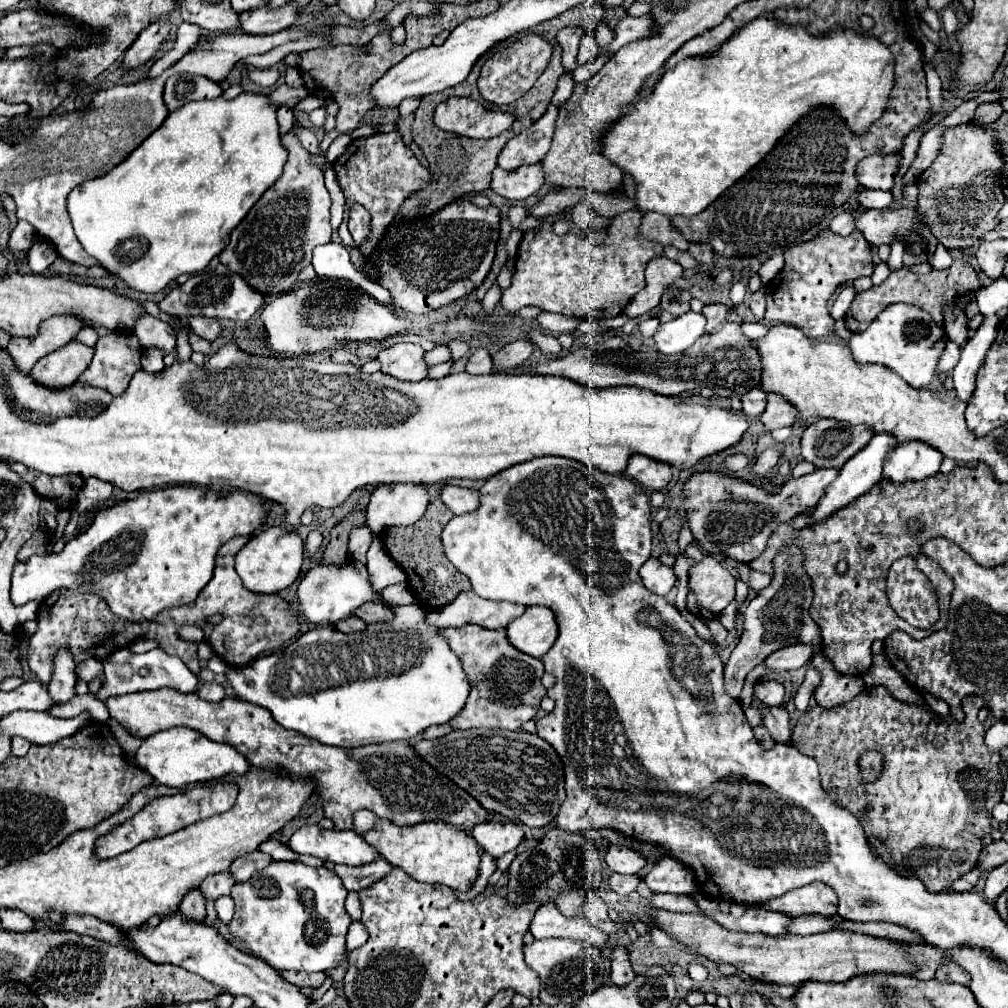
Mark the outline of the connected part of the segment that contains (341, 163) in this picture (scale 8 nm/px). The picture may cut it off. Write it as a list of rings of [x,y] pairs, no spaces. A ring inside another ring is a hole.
[[[378,132],[374,136],[354,140],[348,146],[348,150],[332,164],[332,168],[346,196],[346,212],[352,204],[362,204],[372,216],[374,234],[368,240],[368,244],[360,248],[364,256],[372,252],[376,240],[380,240],[380,236],[386,232],[390,222],[396,218],[404,200],[422,188],[422,180],[426,180],[426,184],[430,182],[430,170],[418,162],[414,152],[402,142],[398,132],[390,132],[390,134]]]

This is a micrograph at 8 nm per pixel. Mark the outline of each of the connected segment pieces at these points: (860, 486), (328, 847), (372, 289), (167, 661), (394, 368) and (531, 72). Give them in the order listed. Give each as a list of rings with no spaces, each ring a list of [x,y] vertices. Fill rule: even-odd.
[[[882,432],[882,434],[874,434],[872,440],[856,454],[852,456],[844,466],[842,466],[842,472],[838,474],[838,478],[834,480],[834,484],[830,484],[830,488],[826,490],[826,496],[818,502],[818,506],[812,510],[812,524],[814,522],[822,522],[826,520],[826,516],[832,516],[836,510],[844,508],[846,504],[850,504],[852,500],[856,500],[858,496],[866,494],[874,484],[878,484],[882,480],[882,472],[884,472],[884,462],[888,460],[890,452],[894,452],[894,448],[898,446],[898,440],[896,436],[890,436],[888,432]]]
[[[316,824],[298,828],[288,846],[298,854],[310,854],[346,866],[364,866],[380,858],[378,850],[370,848],[354,830],[324,830]]]
[[[330,242],[330,244],[326,244],[326,246],[322,244],[322,246],[314,248],[312,266],[314,266],[314,270],[316,270],[316,274],[318,274],[320,278],[350,280],[361,286],[379,302],[385,305],[392,304],[388,290],[367,279],[352,266],[350,256],[348,256],[348,250],[344,248],[344,244]]]
[[[124,648],[122,652],[114,652],[114,656],[104,660],[104,686],[98,692],[98,698],[106,700],[108,696],[142,692],[142,690],[158,690],[158,688],[172,688],[178,692],[196,692],[196,686],[198,686],[198,676],[194,676],[178,656],[170,656],[162,652],[160,648],[154,648],[146,654],[134,654],[128,648]],[[124,664],[130,664],[128,676],[120,674],[120,666]]]
[[[394,344],[378,354],[378,362],[382,364],[382,372],[394,376],[398,380],[422,380],[426,378],[428,366],[422,364],[424,350],[416,344]]]
[[[526,34],[520,40],[514,40],[512,44],[498,50],[484,62],[484,66],[480,70],[480,78],[478,78],[480,94],[484,96],[484,100],[488,100],[492,104],[516,102],[542,76],[542,72],[548,66],[550,56],[552,56],[552,44],[542,34]]]

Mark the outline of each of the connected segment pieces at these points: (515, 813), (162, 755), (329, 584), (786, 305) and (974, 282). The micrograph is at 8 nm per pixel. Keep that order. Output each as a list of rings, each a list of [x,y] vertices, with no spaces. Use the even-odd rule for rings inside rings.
[[[456,730],[434,740],[412,742],[414,752],[428,762],[434,770],[454,780],[470,796],[474,796],[488,812],[498,812],[510,820],[518,820],[526,826],[548,826],[564,800],[564,764],[554,752],[554,748],[538,734],[528,734],[524,730]]]
[[[170,728],[164,732],[152,734],[138,748],[136,762],[142,770],[150,772],[154,780],[158,780],[164,786],[174,786],[174,788],[182,788],[190,782],[218,780],[228,774],[244,776],[250,770],[248,760],[240,752],[236,752],[232,746],[214,742],[192,728]]]
[[[350,560],[344,566],[318,564],[318,566],[310,568],[298,584],[296,602],[298,602],[298,614],[308,624],[332,626],[334,628],[340,620],[356,616],[356,610],[360,606],[364,606],[366,602],[380,602],[380,604],[386,604],[386,606],[406,606],[406,604],[412,604],[414,598],[412,598],[412,592],[410,592],[406,582],[392,584],[392,586],[386,586],[384,590],[376,592],[372,588],[370,574],[368,574],[366,566],[358,560]]]
[[[822,230],[814,240],[796,244],[794,248],[786,250],[784,258],[786,264],[782,272],[766,286],[768,308],[764,318],[798,326],[812,340],[834,336],[836,330],[834,320],[828,314],[828,302],[834,290],[848,280],[852,282],[860,276],[872,276],[874,264],[870,256],[870,244],[856,230],[850,236],[838,236]]]
[[[956,258],[950,268],[932,270],[930,274],[916,274],[908,268],[898,268],[898,270],[892,270],[890,276],[880,286],[872,286],[870,290],[858,292],[850,310],[844,316],[844,322],[846,322],[846,328],[850,332],[864,332],[864,328],[870,326],[872,320],[884,308],[888,308],[890,304],[896,304],[896,302],[904,302],[904,304],[924,308],[934,318],[934,322],[944,330],[944,308],[954,304],[956,300],[960,300],[968,292],[976,292],[978,288],[982,288],[980,276],[974,270],[974,266],[970,262],[966,262],[964,258]]]

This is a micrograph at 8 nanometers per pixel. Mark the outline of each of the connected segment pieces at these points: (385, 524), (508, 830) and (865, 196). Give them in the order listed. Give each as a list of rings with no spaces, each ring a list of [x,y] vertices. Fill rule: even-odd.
[[[384,484],[370,494],[366,526],[380,534],[384,528],[410,526],[420,520],[428,506],[424,484]]]
[[[490,820],[486,824],[474,826],[472,830],[474,840],[478,846],[488,852],[492,858],[500,858],[510,850],[516,850],[518,844],[524,840],[524,832],[516,824],[502,824],[496,820]]]
[[[862,188],[860,194],[858,194],[858,202],[860,202],[864,208],[882,210],[882,208],[888,208],[888,206],[892,204],[892,194],[890,194],[890,192],[884,192],[884,190]]]

